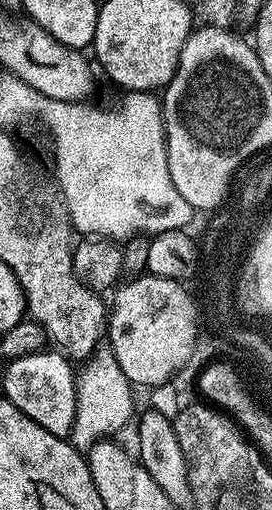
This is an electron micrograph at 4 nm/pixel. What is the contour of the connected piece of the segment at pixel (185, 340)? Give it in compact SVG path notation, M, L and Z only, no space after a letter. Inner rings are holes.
M152 273L131 278L131 282L123 281L113 291L114 306L112 302L108 310L108 346L131 384L138 388L153 388L169 383L170 377L186 361L190 362L195 357L195 351L191 347L191 339L194 337L194 312L181 281L158 278Z

